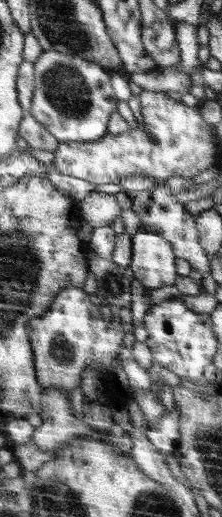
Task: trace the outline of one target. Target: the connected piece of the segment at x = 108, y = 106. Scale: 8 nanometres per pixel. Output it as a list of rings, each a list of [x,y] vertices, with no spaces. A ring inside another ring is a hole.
[[[43,50],[33,63],[35,87],[28,113],[34,120],[60,143],[98,141],[106,136],[110,115],[120,105],[109,70],[82,55],[72,58],[56,50]]]

